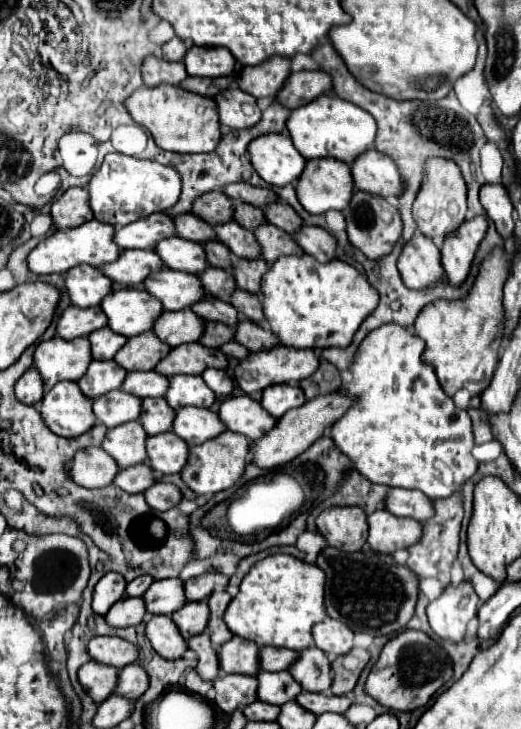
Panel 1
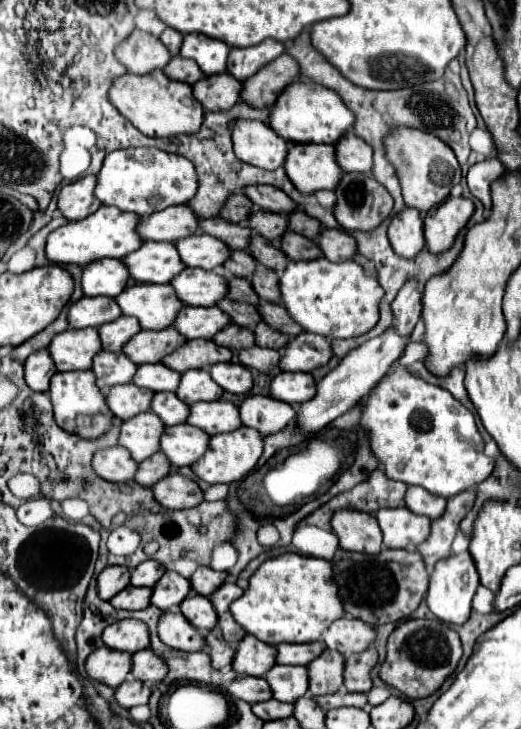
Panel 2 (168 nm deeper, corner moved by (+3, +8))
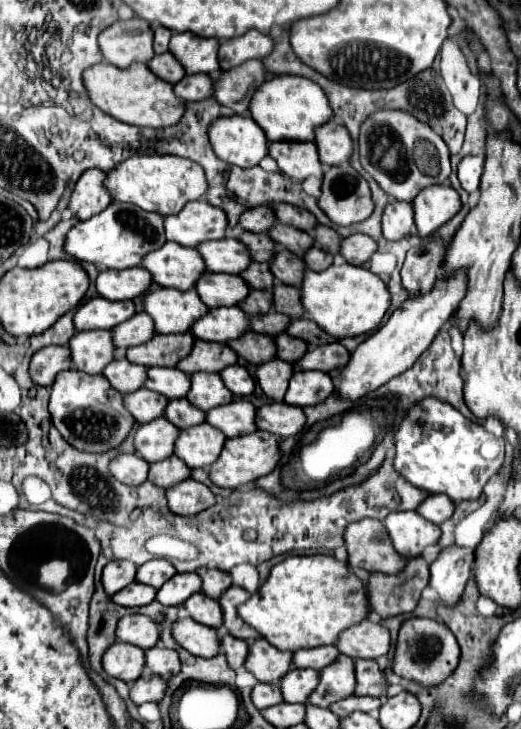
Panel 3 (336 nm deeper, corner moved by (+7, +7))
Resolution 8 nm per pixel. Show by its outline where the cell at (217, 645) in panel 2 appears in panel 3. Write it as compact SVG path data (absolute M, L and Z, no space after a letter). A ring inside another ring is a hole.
M224 635L220 639L220 647L226 655L226 661L232 669L238 669L242 667L244 659L246 659L246 651L248 651L248 643L246 641L240 641L240 639L234 639L232 635Z

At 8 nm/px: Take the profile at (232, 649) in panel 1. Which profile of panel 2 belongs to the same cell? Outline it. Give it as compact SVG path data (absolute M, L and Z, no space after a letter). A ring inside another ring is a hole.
M250 634L244 636L244 640L240 642L232 668L238 674L246 674L246 676L258 676L262 678L266 674L266 670L270 670L270 666L276 664L276 648L252 638Z

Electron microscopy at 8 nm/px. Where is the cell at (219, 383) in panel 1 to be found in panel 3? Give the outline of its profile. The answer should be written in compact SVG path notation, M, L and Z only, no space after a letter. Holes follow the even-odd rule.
M230 365L230 367L220 371L220 377L222 377L224 385L238 397L246 397L246 395L250 395L254 391L254 381L252 381L246 367Z

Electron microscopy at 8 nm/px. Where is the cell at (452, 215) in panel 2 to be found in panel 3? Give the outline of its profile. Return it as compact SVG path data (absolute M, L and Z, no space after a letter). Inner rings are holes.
M438 185L426 187L426 191L422 191L422 195L414 199L412 207L418 235L426 239L434 235L446 221L450 221L462 209L462 201L452 187Z

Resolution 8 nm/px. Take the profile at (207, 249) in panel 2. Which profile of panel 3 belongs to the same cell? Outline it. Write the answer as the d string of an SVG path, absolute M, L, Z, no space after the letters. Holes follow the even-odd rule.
M218 239L218 241L202 241L196 245L196 251L200 253L206 271L214 271L214 273L236 273L242 271L242 267L246 267L246 263L250 263L250 253L246 251L246 247L242 247L242 243L238 243L236 239Z

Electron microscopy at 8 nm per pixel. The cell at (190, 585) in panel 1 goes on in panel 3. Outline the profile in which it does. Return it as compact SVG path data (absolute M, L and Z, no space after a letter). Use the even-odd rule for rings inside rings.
M198 567L196 573L200 575L202 579L202 593L212 597L212 599L218 599L218 595L222 591L226 591L226 587L232 585L232 579L226 571L220 571L220 569L208 569L208 567Z

